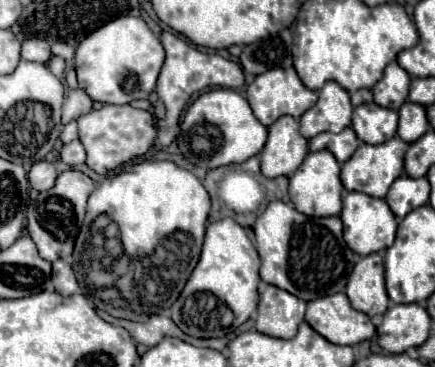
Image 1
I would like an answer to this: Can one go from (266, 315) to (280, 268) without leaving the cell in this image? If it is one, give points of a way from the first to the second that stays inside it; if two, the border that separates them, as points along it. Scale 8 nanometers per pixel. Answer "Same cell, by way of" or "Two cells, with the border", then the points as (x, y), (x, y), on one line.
Two cells, with the border (262, 281), (277, 286), (281, 290), (286, 290), (289, 294), (297, 296), (297, 298), (304, 300), (306, 303)

